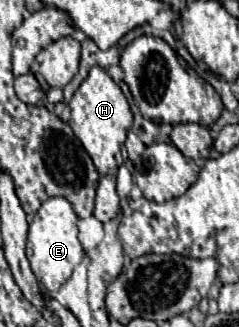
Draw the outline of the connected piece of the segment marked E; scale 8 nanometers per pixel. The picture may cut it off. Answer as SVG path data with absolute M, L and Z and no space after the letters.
M50 197L40 205L36 211L30 229L28 229L28 241L26 241L26 255L32 265L32 271L38 279L38 283L48 291L56 293L72 275L74 267L84 259L84 249L78 241L78 227L76 227L78 215L72 213L72 205L64 197Z

